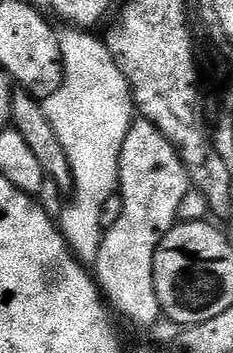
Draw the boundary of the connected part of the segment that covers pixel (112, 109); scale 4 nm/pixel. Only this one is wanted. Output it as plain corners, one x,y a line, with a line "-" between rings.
81,28
65,29
69,30
62,29
59,34
63,73
57,91
44,99
43,107
74,176
73,206
62,212
59,229
77,261
93,264
103,237
100,209
118,189
123,140
127,140
127,132
135,121
135,107
133,92
104,41
92,38
92,33

